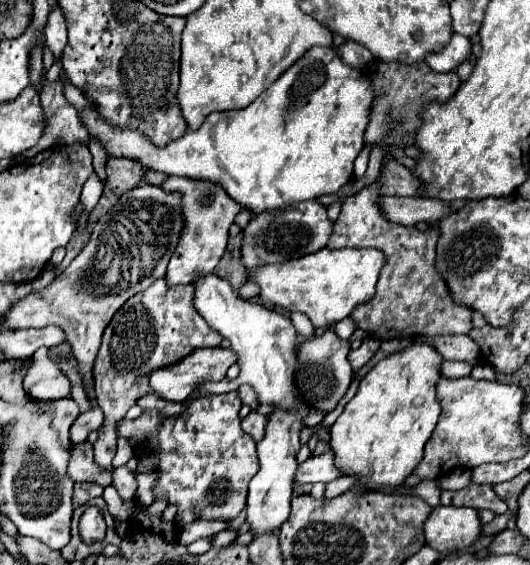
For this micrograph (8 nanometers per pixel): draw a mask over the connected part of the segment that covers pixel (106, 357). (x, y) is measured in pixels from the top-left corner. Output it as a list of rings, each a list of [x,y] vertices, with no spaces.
[[[159,278],[147,290],[129,298],[125,306],[121,306],[121,310],[117,310],[117,314],[105,328],[103,344],[93,366],[97,406],[105,414],[105,424],[99,428],[99,438],[93,444],[97,466],[101,466],[103,470],[113,468],[111,462],[117,444],[115,424],[125,416],[127,408],[131,408],[137,398],[151,394],[149,384],[145,382],[149,372],[171,366],[197,348],[219,346],[221,340],[223,338],[217,334],[217,330],[209,330],[209,324],[201,318],[201,314],[197,314],[193,306],[191,284],[169,288],[165,278]]]

